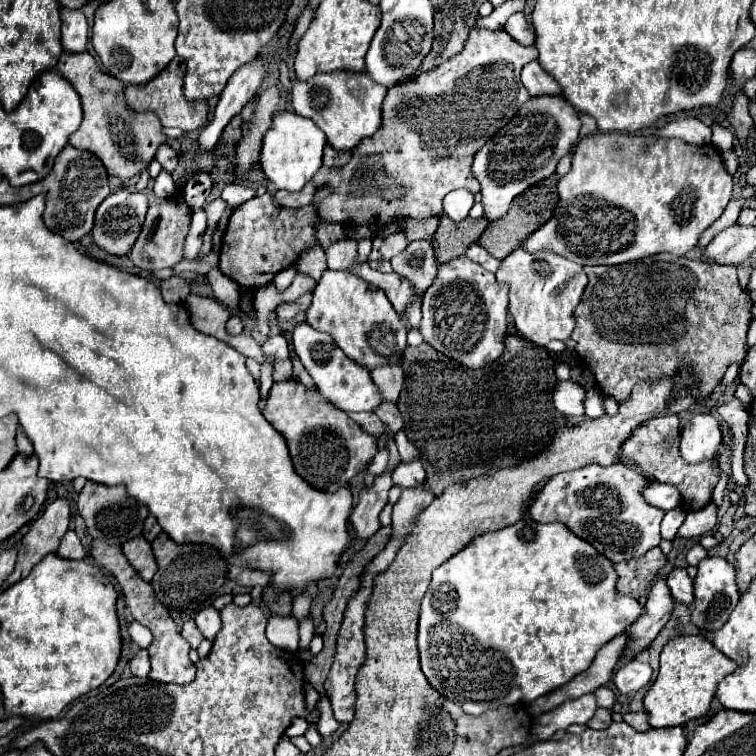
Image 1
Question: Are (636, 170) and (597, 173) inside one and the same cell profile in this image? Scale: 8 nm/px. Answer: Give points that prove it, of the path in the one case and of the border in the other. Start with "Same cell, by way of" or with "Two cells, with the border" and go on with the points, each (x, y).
Same cell, by way of (616, 168)

